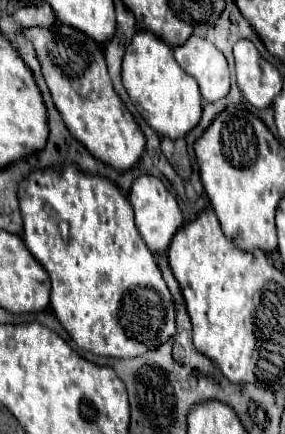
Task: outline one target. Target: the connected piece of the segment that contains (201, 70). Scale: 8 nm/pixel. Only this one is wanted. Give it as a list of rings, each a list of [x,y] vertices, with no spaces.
[[[190,36],[188,42],[174,48],[176,62],[198,80],[206,102],[224,98],[230,90],[230,70],[224,54],[206,38]]]

